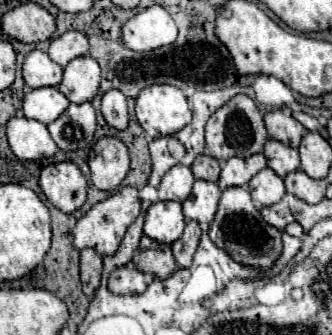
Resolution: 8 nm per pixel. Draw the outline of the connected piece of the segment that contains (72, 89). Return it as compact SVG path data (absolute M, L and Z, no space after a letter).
M76 57L64 67L64 79L58 89L72 101L84 103L98 95L100 67L92 57Z

